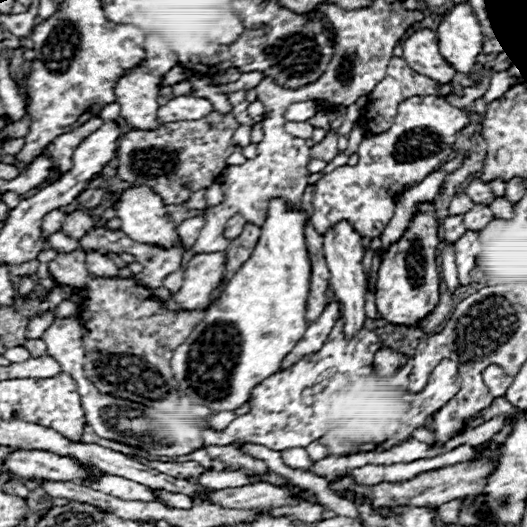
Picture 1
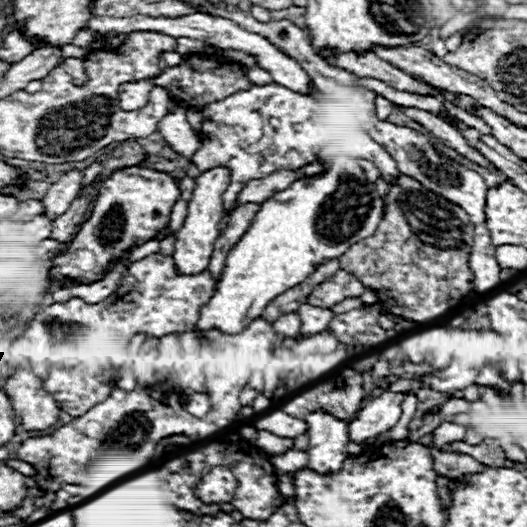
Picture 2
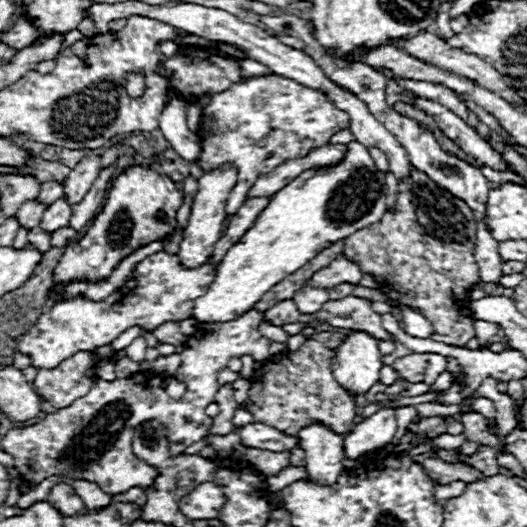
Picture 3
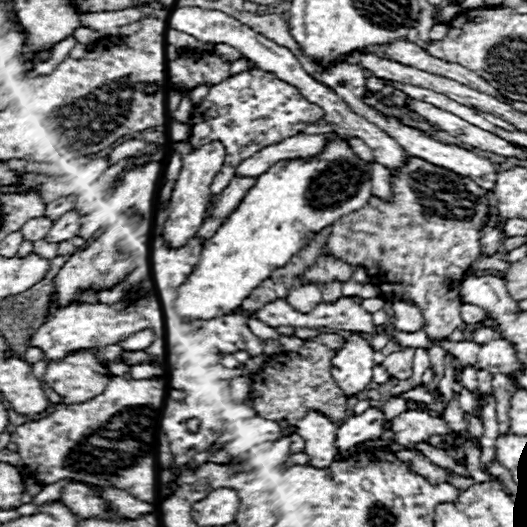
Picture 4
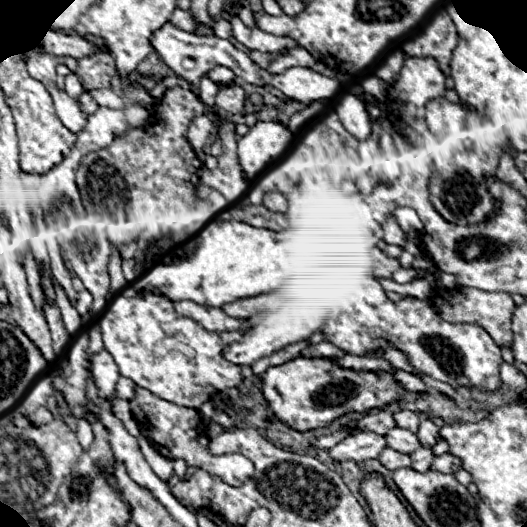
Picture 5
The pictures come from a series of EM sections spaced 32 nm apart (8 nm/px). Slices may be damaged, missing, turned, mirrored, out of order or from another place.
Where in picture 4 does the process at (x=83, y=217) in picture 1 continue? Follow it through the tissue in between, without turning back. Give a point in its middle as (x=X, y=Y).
(x=399, y=365)

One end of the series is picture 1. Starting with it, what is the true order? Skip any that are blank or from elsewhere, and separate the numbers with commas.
1, 5, 2, 3, 4

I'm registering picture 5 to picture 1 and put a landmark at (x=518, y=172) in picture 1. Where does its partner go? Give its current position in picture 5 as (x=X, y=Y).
(x=468, y=460)

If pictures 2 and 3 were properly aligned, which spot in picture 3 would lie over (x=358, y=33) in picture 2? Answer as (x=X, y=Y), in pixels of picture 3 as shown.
(x=369, y=23)

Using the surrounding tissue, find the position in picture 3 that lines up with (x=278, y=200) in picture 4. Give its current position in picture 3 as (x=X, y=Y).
(x=299, y=213)

